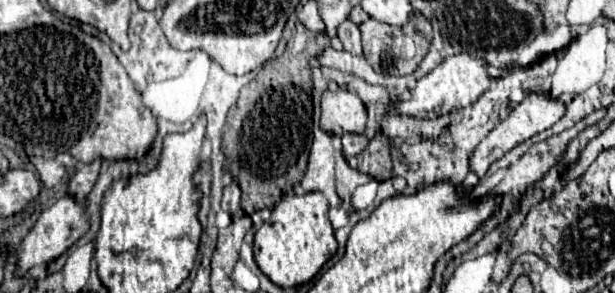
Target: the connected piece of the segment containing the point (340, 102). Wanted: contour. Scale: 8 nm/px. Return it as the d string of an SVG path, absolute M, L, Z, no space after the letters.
M339 87L335 91L327 89L321 97L321 129L327 133L343 135L343 133L363 133L367 121L367 109L357 93L347 91L345 87Z

